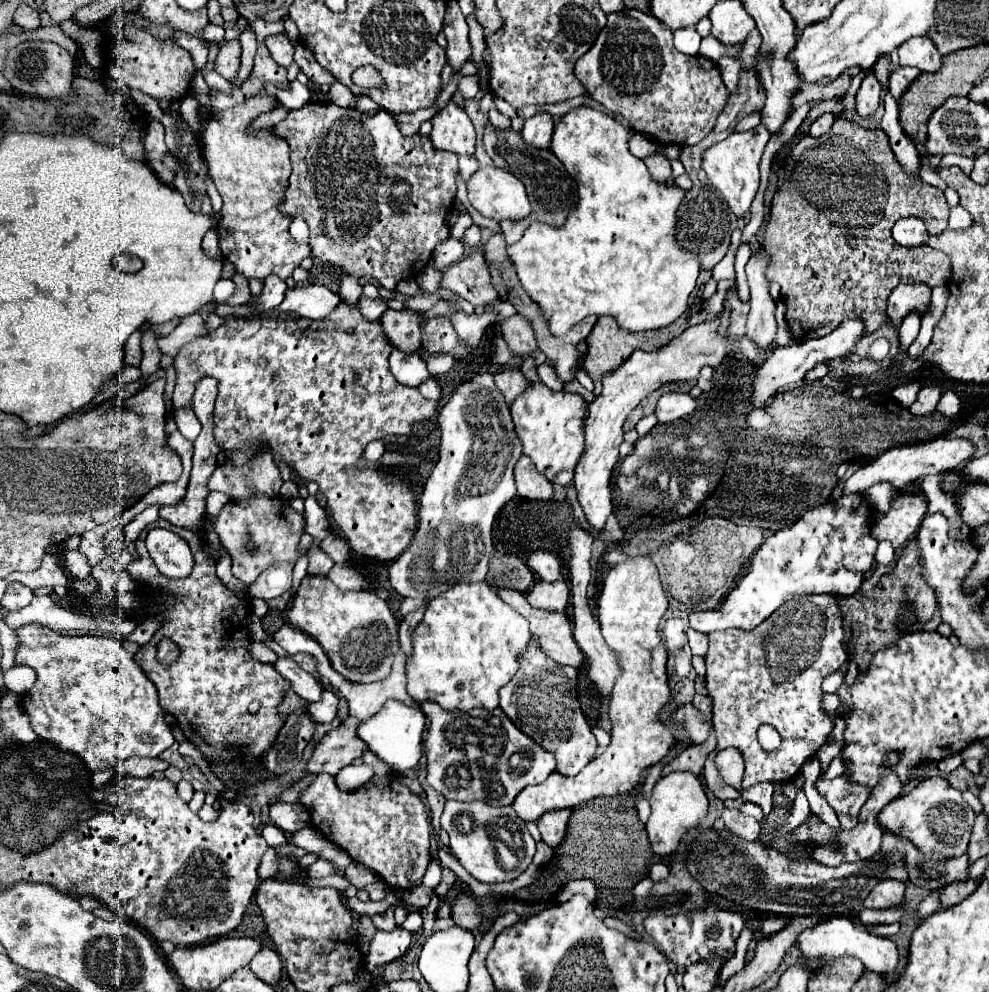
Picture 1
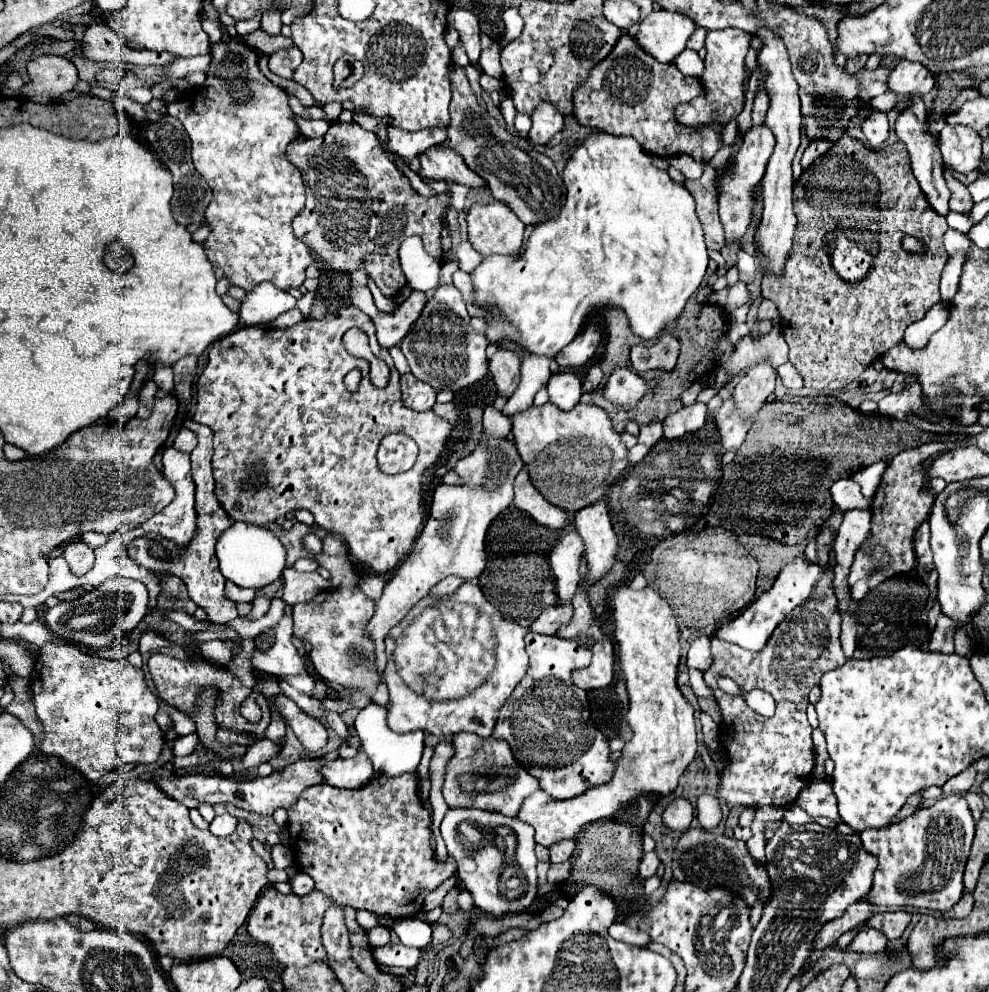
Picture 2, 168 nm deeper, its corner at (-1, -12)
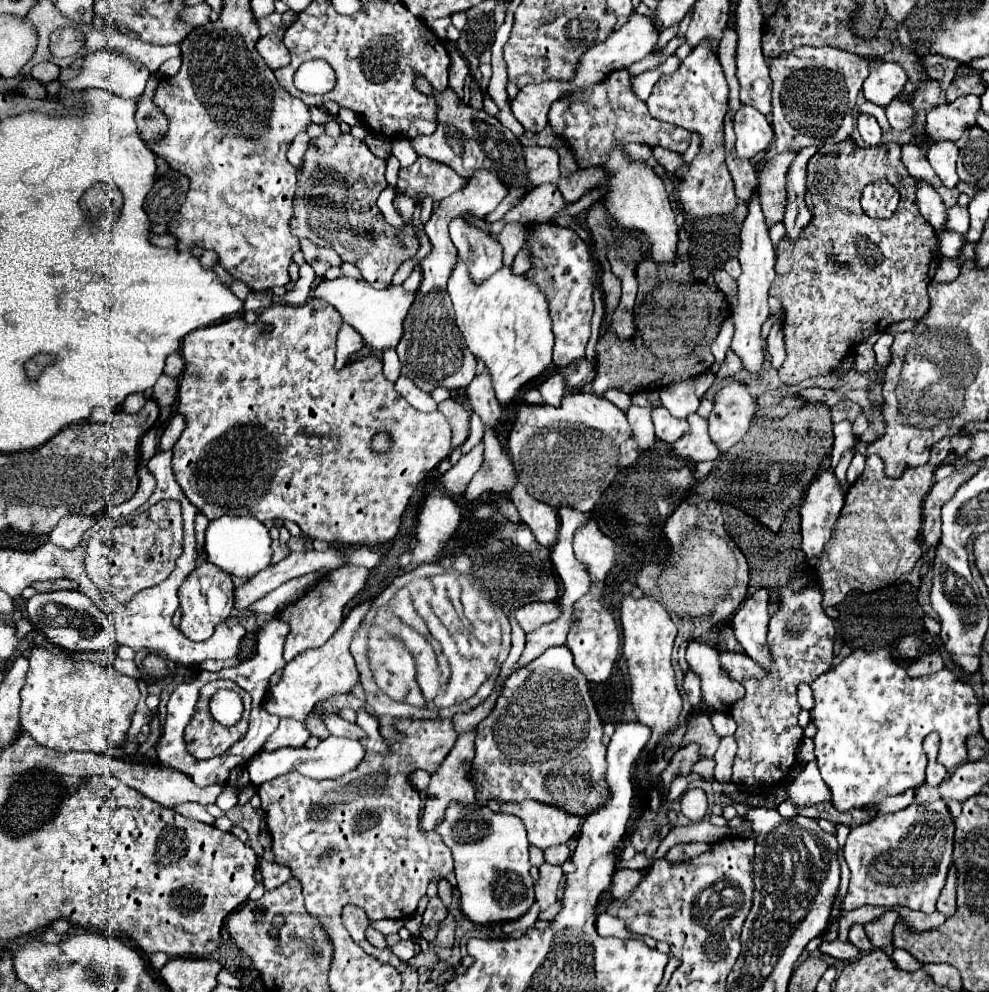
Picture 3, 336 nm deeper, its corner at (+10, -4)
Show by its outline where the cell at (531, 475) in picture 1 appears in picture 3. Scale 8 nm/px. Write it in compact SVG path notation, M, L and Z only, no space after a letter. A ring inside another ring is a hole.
M516 483L510 489L510 499L520 513L520 519L532 529L536 541L544 547L552 547L556 543L556 535L558 535L556 509L534 499L532 495L528 495L528 491L520 483Z

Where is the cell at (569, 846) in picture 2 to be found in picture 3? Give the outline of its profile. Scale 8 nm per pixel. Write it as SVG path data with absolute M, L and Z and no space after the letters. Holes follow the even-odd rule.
M552 845L550 849L544 851L544 857L550 865L560 865L570 857L570 849L568 845Z

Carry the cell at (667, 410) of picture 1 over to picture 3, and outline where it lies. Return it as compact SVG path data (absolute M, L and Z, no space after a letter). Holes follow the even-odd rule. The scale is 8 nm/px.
M664 407L654 409L652 419L654 419L654 427L656 427L656 437L670 445L688 431L688 421L672 417Z

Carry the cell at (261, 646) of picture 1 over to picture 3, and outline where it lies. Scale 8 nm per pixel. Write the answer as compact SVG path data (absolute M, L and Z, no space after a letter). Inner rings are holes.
M280 719L278 731L270 735L264 749L274 751L282 747L302 747L308 739L310 739L310 731L306 729L304 723L294 721L294 719Z

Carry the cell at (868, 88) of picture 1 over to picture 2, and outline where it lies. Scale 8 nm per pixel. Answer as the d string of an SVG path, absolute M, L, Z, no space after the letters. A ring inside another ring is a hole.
M873 111L869 119L863 121L863 135L869 141L869 147L881 149L889 137L889 121L887 115L881 111Z

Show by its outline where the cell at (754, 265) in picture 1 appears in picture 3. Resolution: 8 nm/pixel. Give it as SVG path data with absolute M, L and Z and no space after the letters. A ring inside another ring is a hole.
M732 379L714 393L714 409L708 417L710 437L718 443L722 453L746 435L754 413L756 403L746 383Z

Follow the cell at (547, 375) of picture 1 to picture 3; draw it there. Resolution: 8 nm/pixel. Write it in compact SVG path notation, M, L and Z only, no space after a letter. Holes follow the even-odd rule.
M554 373L554 375L546 377L538 385L538 389L540 389L540 393L542 393L542 397L544 397L544 401L548 405L558 407L560 401L562 401L562 397L564 397L564 393L566 393L566 383L564 383L564 377L560 373Z

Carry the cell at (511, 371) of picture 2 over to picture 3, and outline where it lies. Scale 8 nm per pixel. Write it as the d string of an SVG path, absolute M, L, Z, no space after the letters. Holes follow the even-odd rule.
M480 373L474 377L474 381L466 387L466 395L472 403L472 411L482 417L484 423L496 425L500 419L500 403L494 399L494 387L490 385L490 373Z

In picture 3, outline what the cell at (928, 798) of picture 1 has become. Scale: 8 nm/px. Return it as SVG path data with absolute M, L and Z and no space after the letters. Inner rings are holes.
M934 801L926 805L912 803L898 813L876 815L876 819L872 819L870 823L852 827L844 845L844 859L852 875L840 913L858 909L862 905L882 905L882 907L906 905L922 913L934 913L936 901L940 897L940 891L944 889L946 875L952 865L952 851L954 851L954 817L950 815L946 801Z

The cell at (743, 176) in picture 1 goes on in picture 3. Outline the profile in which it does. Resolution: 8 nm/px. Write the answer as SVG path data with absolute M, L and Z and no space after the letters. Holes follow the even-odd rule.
M740 107L734 115L736 131L736 153L742 159L752 159L764 153L772 141L772 125L754 107Z

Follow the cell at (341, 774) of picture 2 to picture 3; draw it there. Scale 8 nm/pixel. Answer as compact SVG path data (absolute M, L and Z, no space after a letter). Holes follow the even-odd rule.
M328 737L324 739L316 749L306 749L306 747L298 747L298 749L276 749L276 751L260 751L258 755L254 755L248 761L248 773L250 773L250 781L254 785L262 785L264 781L272 781L278 775L290 773L290 771L298 771L310 779L336 779L346 775L348 771L354 771L360 761L364 757L364 749L360 745L360 741L354 739L340 739L340 737Z

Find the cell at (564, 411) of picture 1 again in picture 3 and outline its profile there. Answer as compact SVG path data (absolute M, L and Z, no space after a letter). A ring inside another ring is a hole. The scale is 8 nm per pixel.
M570 393L560 407L522 405L508 437L508 451L526 491L552 507L574 507L588 513L618 473L620 443L632 429L626 415L604 397Z

